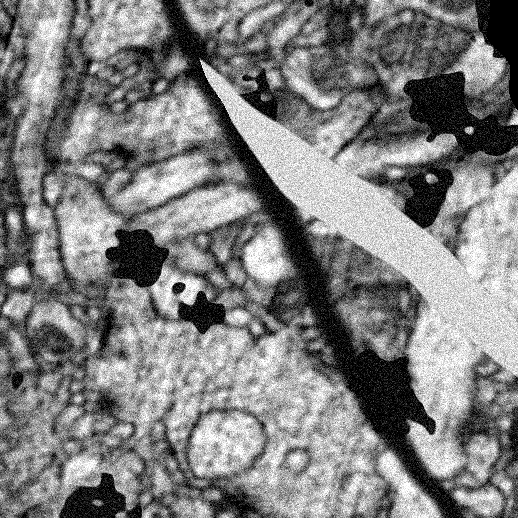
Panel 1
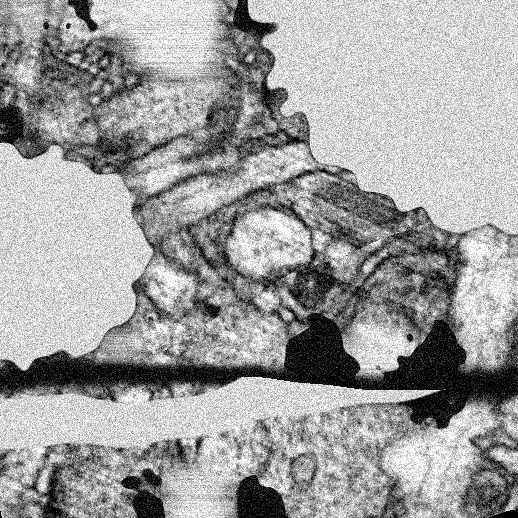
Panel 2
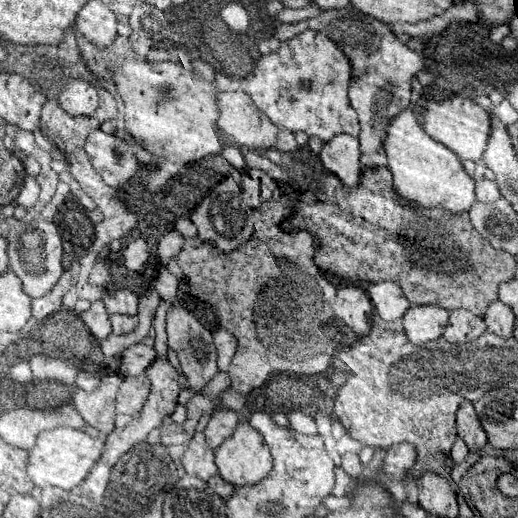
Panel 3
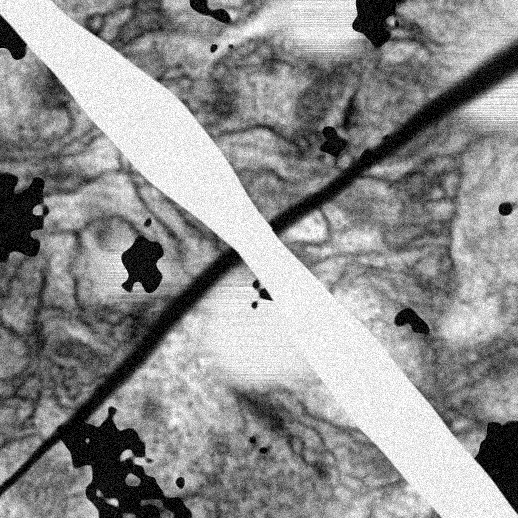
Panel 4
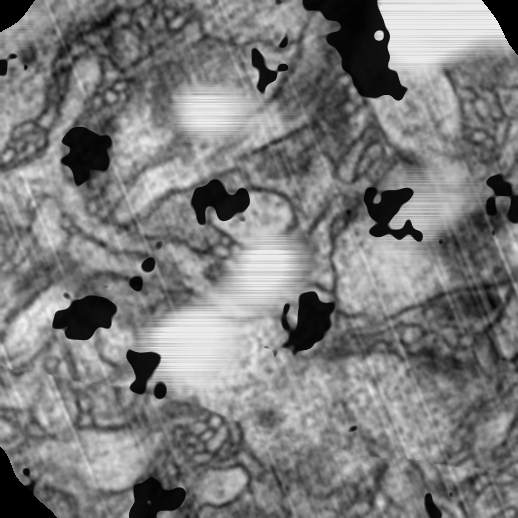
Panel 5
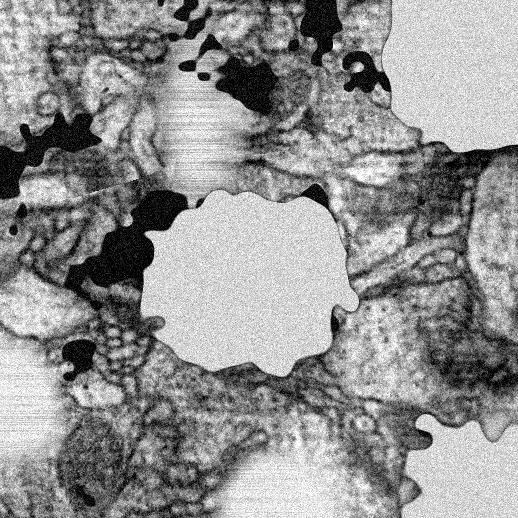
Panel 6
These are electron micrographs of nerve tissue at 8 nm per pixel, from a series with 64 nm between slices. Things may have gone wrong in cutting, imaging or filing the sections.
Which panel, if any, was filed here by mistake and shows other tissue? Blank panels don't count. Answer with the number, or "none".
3

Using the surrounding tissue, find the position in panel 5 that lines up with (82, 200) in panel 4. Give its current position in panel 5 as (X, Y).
(60, 285)

